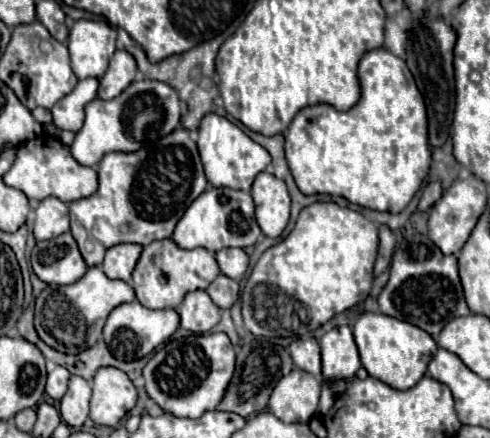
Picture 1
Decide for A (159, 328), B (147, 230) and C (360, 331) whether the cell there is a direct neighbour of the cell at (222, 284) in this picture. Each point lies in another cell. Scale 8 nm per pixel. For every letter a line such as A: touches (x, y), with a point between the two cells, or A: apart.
A: apart
B: apart
C: apart

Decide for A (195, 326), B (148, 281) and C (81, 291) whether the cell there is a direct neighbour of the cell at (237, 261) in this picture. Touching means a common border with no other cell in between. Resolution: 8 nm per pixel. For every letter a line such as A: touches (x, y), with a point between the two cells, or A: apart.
A: apart
B: touches (217, 263)
C: apart

